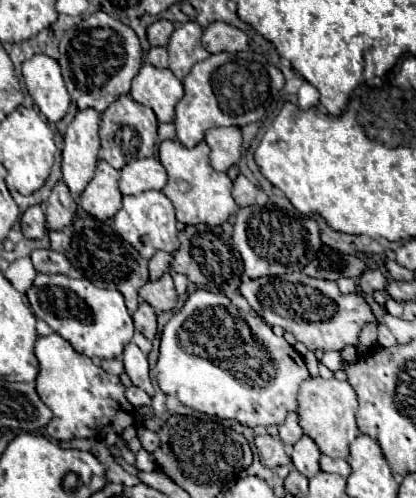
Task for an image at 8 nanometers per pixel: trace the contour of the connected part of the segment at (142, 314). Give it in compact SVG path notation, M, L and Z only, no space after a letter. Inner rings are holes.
M147 302L139 304L139 308L133 314L133 322L135 322L135 330L141 332L145 338L149 338L149 340L155 338L155 334L157 334L157 316L155 316L155 310Z

